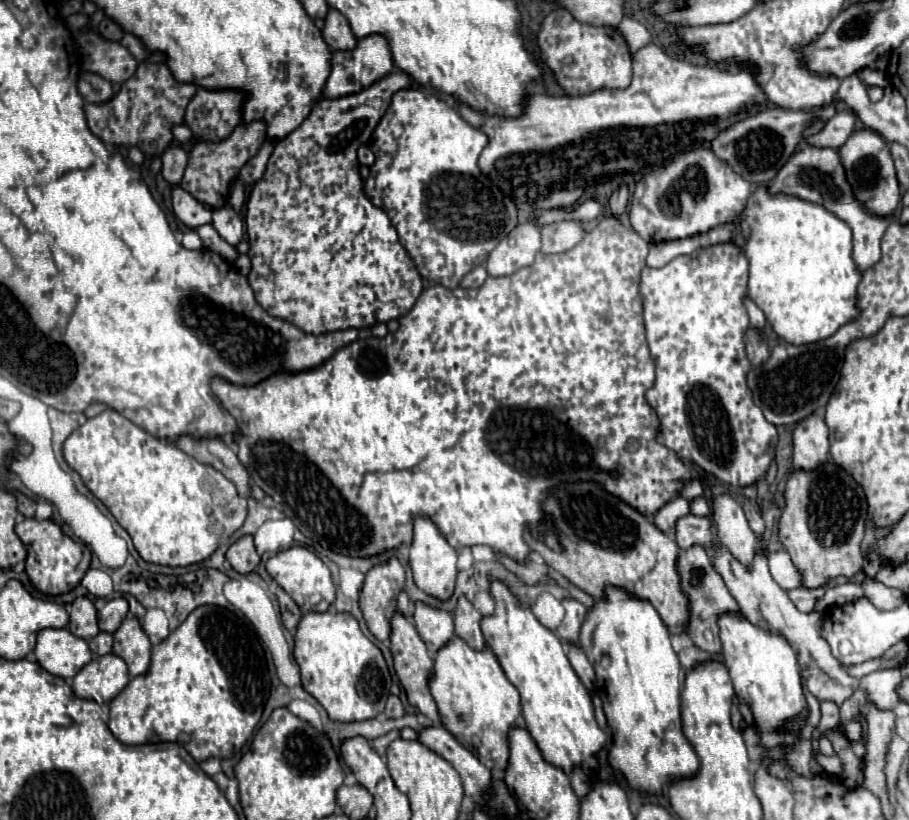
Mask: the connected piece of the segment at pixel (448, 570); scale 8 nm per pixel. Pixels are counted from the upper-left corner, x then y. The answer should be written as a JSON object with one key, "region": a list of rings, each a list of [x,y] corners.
{"region":[[[418,517],[414,521],[414,541],[410,545],[410,567],[414,573],[414,583],[430,597],[438,601],[448,601],[454,593],[456,583],[456,551],[448,545],[448,541],[440,535],[436,525],[426,517]]]}

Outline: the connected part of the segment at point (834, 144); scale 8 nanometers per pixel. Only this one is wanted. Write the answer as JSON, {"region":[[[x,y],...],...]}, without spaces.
{"region":[[[838,111],[828,121],[828,125],[816,137],[812,137],[812,145],[840,149],[848,141],[848,137],[854,133],[854,127],[856,127],[854,113],[852,111]]]}

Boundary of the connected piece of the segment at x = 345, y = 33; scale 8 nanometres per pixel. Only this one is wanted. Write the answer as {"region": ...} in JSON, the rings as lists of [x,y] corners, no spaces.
{"region":[[[336,9],[328,11],[322,35],[332,51],[350,51],[356,47],[356,37],[348,25],[348,19]]]}

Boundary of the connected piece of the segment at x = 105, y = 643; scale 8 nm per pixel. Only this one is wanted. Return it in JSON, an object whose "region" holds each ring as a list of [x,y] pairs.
{"region":[[[98,633],[88,641],[94,655],[108,655],[112,651],[112,635],[110,633]]]}

